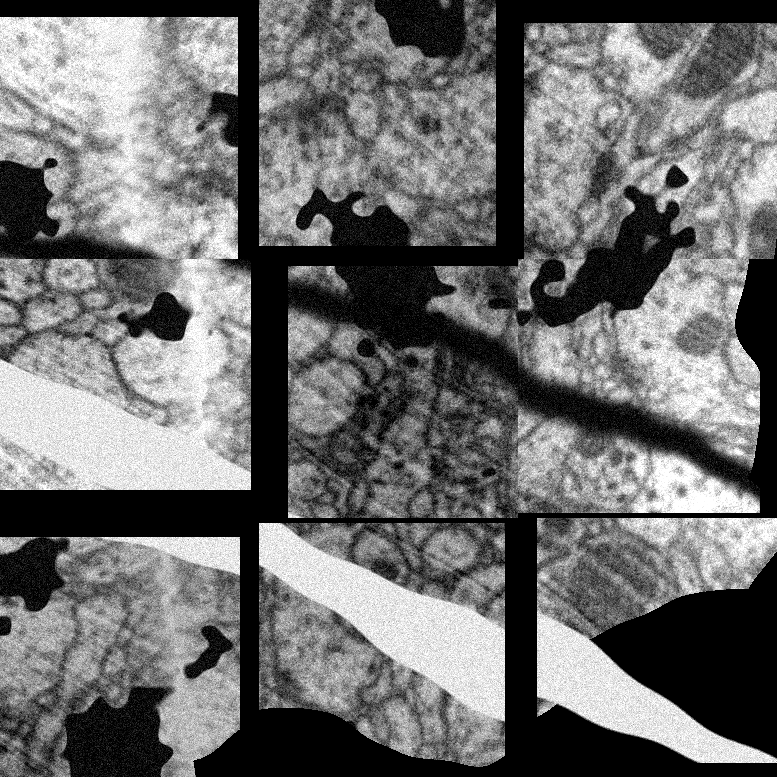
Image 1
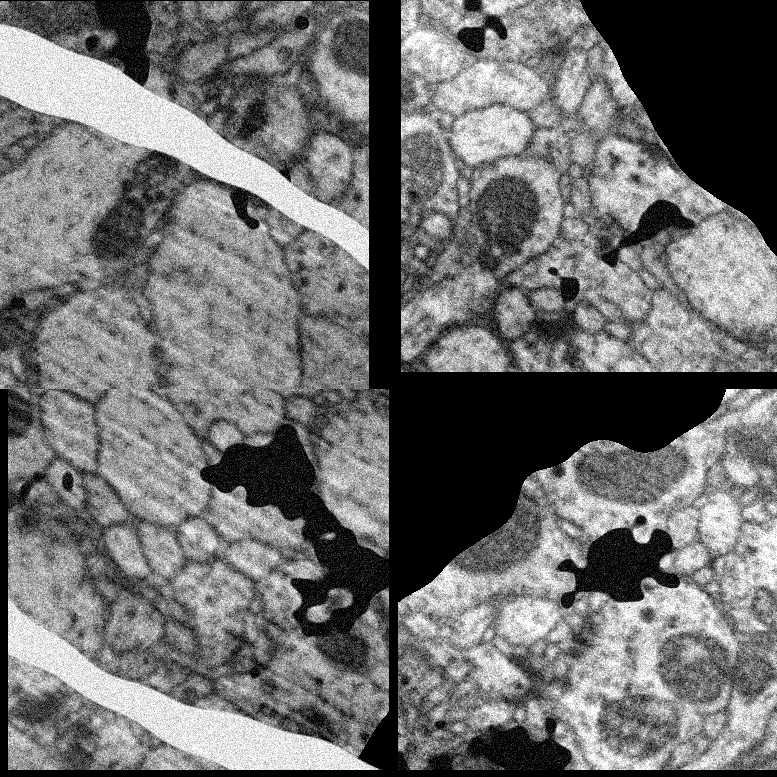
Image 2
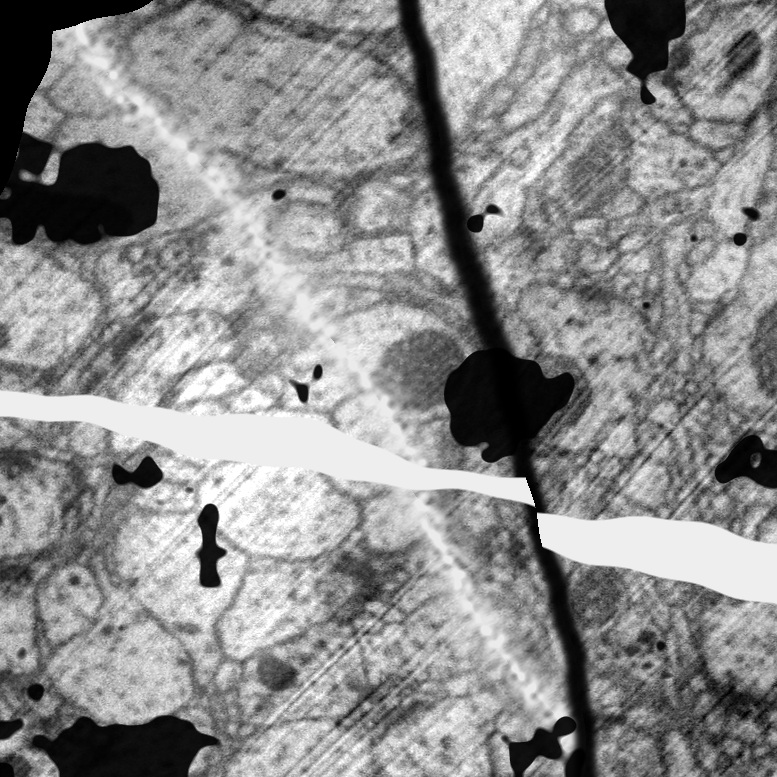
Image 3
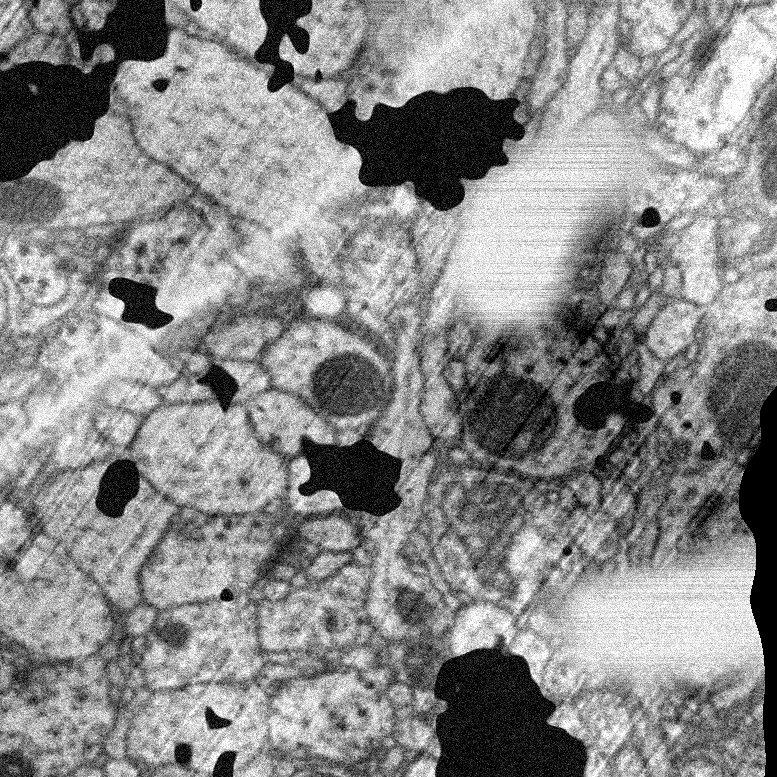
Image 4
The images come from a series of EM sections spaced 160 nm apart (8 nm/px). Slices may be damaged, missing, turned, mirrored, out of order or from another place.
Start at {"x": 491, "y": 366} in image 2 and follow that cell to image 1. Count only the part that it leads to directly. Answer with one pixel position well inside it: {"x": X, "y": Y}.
{"x": 328, "y": 396}

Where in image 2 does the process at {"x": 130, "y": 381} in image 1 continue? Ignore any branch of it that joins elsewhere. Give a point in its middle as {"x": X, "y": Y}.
{"x": 149, "y": 455}

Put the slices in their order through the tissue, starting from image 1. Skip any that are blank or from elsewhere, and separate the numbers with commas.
1, 3, 4, 2

